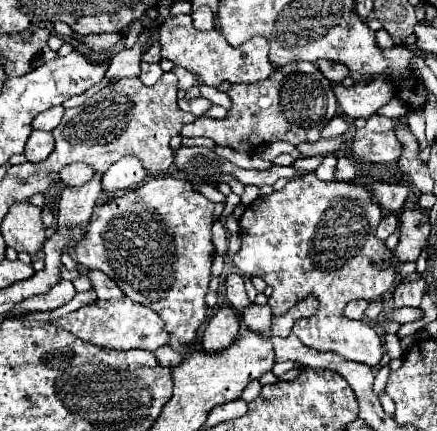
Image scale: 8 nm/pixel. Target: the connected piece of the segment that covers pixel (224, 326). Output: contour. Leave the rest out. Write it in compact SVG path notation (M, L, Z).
M221 306L209 318L209 324L203 332L203 350L205 352L219 352L225 346L231 346L239 332L239 320L231 306Z

